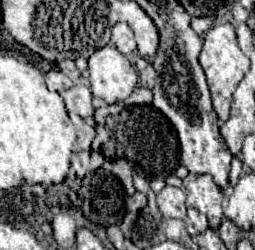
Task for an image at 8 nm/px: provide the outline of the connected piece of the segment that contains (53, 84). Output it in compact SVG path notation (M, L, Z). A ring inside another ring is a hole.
M50 70L46 74L46 84L50 90L56 90L56 92L62 92L66 88L72 86L72 80L68 76L64 76L60 70Z

